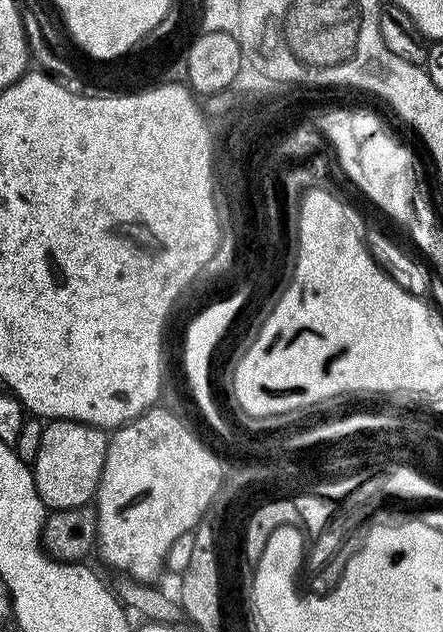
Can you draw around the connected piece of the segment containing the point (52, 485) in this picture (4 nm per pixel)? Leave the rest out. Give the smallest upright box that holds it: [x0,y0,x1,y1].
[32,420,108,509]

